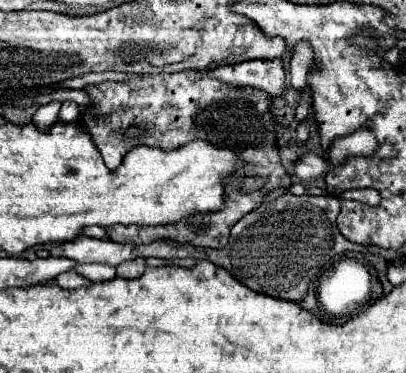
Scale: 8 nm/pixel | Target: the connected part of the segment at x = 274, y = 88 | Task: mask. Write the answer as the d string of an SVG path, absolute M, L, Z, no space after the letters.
M251 60L233 66L221 66L215 70L207 70L207 76L223 80L235 86L253 86L261 88L271 96L283 94L283 62L281 60Z

